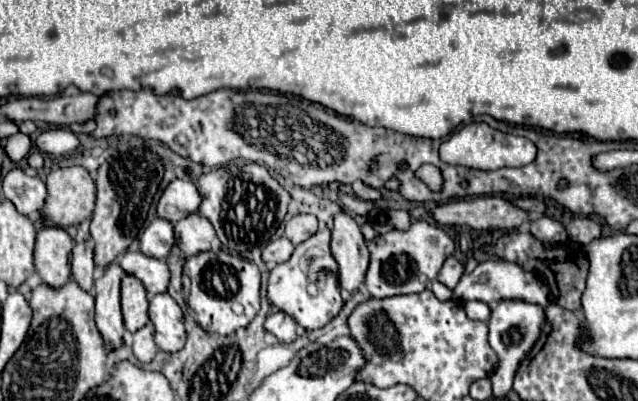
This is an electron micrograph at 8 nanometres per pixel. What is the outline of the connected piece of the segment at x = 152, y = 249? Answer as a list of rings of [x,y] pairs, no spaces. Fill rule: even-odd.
[[[154,219],[144,231],[144,241],[140,237],[140,249],[144,255],[152,255],[156,259],[166,259],[170,249],[174,247],[174,225],[166,219]]]

